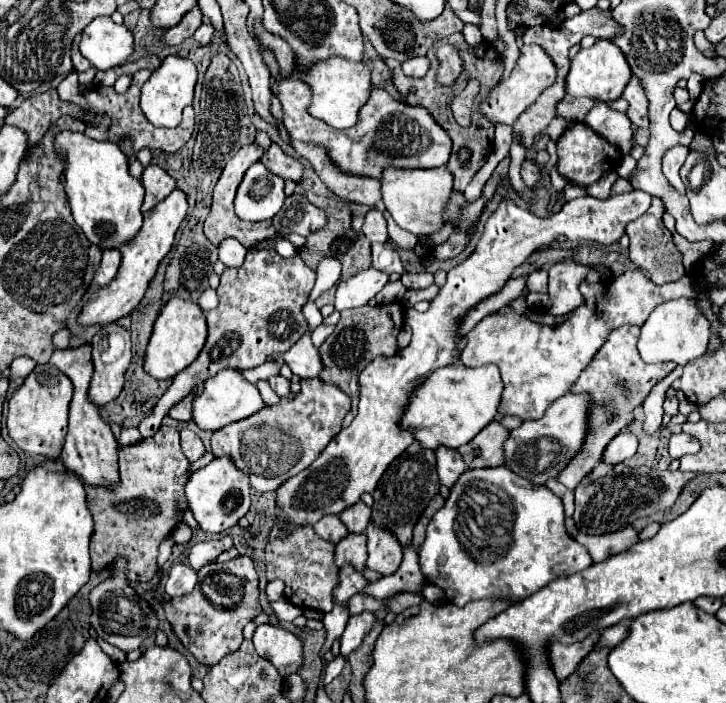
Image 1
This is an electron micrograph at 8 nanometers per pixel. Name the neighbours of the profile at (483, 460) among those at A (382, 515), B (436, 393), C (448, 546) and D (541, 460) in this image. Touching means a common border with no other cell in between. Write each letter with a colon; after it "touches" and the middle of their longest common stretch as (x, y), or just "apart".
A: apart
B: touches (475, 435)
C: touches (484, 467)
D: touches (502, 448)

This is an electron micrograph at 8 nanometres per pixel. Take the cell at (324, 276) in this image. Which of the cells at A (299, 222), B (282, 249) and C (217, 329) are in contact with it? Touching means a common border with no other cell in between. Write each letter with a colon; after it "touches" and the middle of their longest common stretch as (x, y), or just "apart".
A: apart
B: apart
C: touches (313, 285)

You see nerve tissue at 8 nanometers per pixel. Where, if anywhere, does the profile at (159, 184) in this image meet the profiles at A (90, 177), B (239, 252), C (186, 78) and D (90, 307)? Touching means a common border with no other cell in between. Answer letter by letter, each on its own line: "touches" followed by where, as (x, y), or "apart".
A: touches (143, 197)
B: apart
C: apart
D: touches (159, 201)

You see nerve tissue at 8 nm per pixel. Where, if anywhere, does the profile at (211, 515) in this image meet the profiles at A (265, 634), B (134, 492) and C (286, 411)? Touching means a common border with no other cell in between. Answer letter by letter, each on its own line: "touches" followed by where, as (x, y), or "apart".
A: apart
B: touches (184, 494)
C: touches (237, 468)

